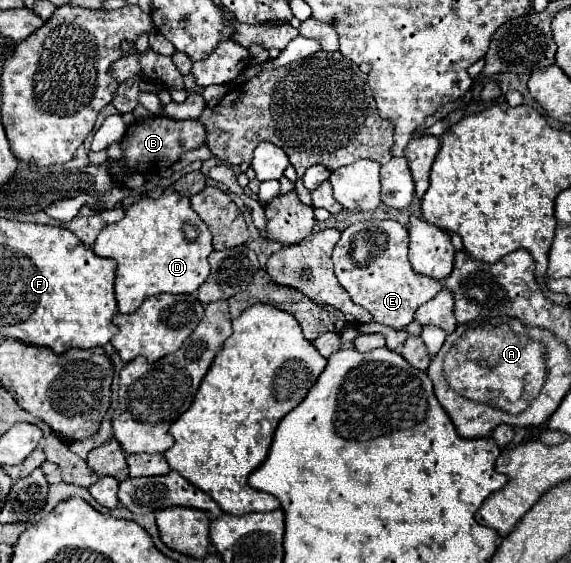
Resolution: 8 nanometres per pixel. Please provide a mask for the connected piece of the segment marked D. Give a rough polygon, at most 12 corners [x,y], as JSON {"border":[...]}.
{"border":[[172,185],[126,207],[94,253],[120,313],[194,293],[212,235]]}

